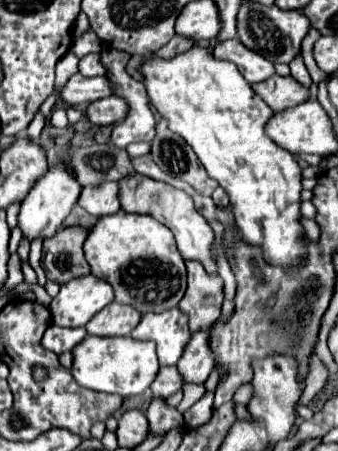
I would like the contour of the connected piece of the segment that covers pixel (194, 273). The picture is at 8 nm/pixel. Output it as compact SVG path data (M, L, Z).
M186 261L188 289L180 301L180 309L190 317L190 331L202 331L210 319L218 319L224 303L224 281L218 273L208 273L202 263Z

